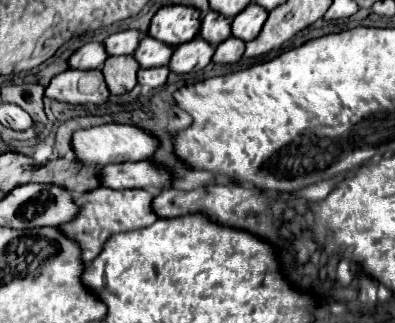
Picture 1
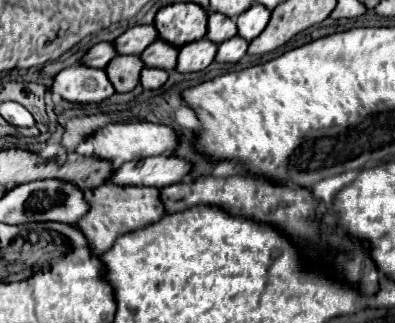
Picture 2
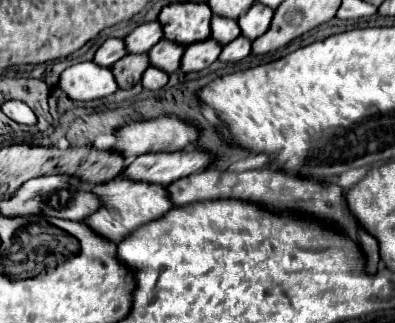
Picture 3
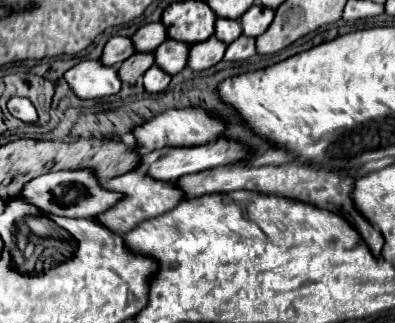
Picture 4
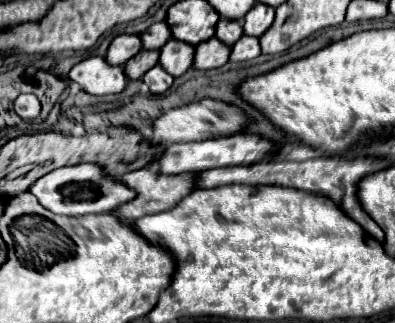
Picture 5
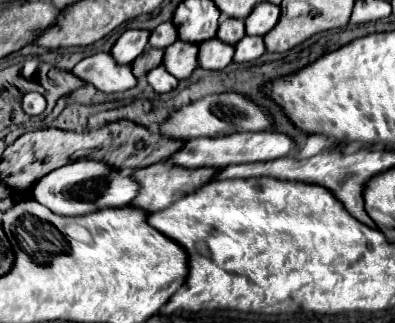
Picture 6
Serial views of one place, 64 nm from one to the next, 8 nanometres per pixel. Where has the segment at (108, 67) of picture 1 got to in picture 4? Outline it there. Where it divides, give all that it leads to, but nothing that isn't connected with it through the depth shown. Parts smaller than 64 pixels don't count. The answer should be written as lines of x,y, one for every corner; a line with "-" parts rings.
138,52
122,62
122,66
118,70
120,80
124,80
128,84
136,84
150,66
154,66
154,54
140,54

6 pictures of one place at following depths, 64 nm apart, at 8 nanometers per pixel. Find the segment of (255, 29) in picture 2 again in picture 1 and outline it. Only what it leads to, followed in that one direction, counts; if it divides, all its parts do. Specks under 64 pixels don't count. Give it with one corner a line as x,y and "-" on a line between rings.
258,4
246,6
246,8
232,20
232,36
240,38
240,40
244,40
244,42
254,40
254,38
260,34
260,30
262,30
266,18
268,18
268,12
266,12
264,8
260,8

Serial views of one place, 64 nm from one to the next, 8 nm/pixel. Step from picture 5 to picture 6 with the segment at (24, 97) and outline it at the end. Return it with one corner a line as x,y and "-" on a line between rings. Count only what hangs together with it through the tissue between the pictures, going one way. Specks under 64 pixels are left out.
38,92
24,94
24,98
22,98
22,108
24,108
26,114
32,114
32,116
42,114
42,112
46,110
46,98
44,98
42,94
38,94

